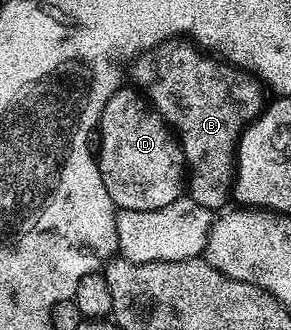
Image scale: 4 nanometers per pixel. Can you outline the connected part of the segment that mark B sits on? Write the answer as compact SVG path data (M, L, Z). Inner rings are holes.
M190 41L160 43L143 55L130 71L128 67L128 75L172 128L182 147L188 168L188 196L213 213L225 208L234 190L238 141L264 110L263 84L250 71L218 57L213 59L213 54Z

